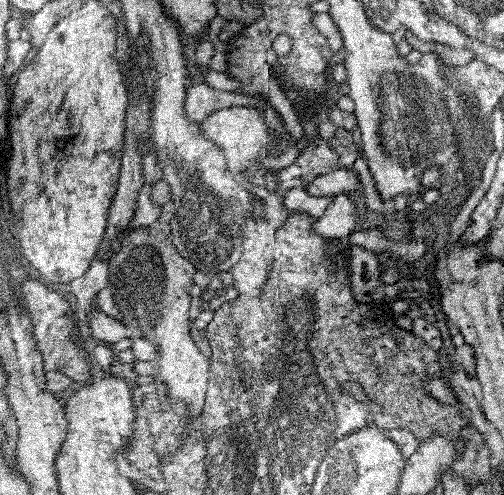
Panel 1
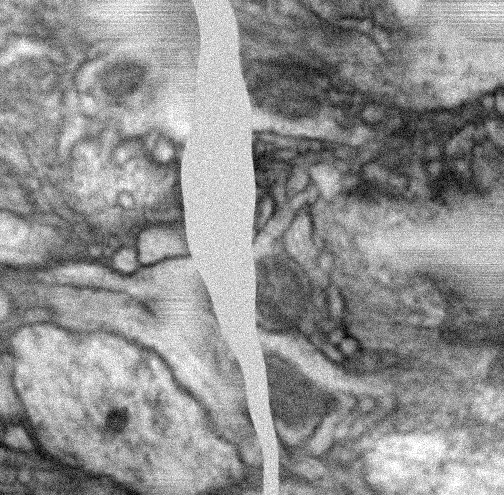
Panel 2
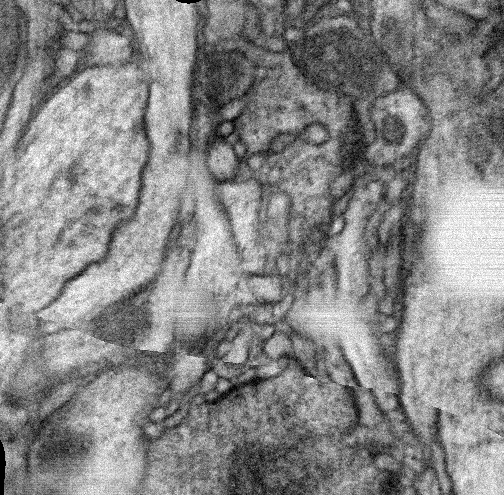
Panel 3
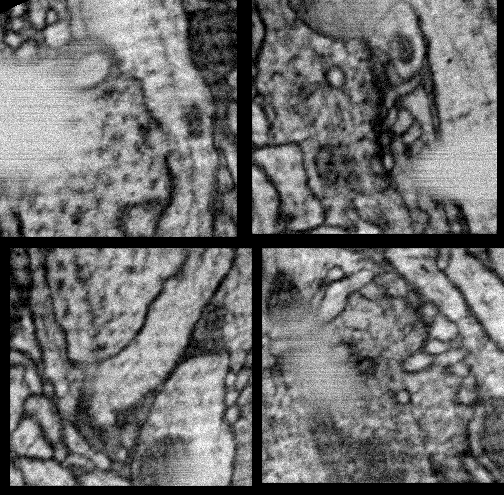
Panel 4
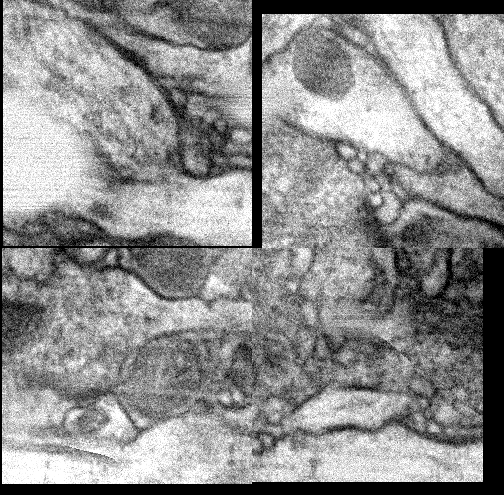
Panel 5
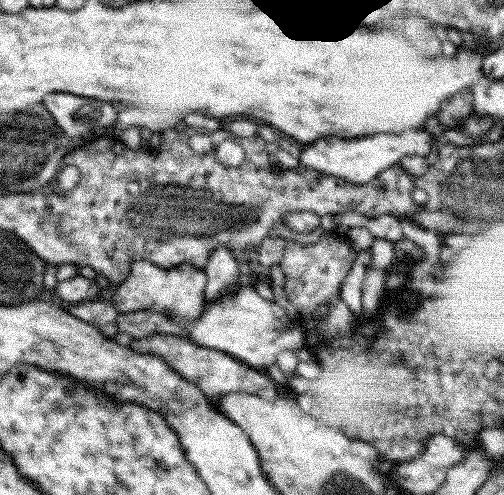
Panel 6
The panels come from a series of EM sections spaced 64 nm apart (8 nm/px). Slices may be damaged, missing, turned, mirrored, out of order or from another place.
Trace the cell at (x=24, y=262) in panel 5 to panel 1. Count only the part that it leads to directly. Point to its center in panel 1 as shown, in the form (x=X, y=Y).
(x=253, y=159)

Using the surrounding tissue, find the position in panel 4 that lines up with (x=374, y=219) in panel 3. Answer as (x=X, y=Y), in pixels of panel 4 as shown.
(x=415, y=147)

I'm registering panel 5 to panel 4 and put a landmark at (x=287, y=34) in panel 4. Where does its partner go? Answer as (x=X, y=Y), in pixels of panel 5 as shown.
(x=152, y=318)

